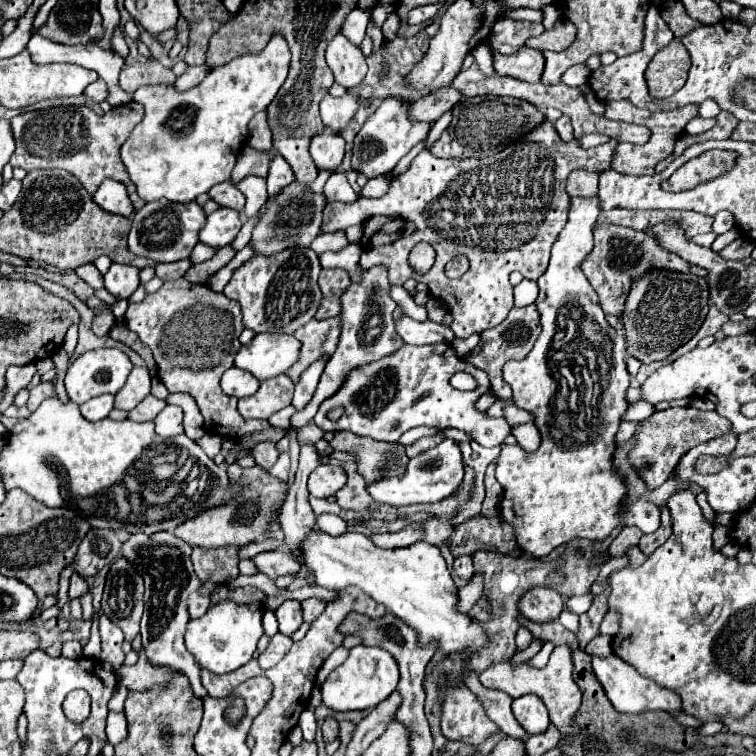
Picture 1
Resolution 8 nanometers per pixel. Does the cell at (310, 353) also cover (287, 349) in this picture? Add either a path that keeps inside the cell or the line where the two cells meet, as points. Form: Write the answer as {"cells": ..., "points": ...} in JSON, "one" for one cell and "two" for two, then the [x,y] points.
{"cells":"two","points":[[285,373],[286,369],[289,369],[290,365],[297,361],[298,353],[300,352],[300,343],[298,343],[298,340],[293,335]]}

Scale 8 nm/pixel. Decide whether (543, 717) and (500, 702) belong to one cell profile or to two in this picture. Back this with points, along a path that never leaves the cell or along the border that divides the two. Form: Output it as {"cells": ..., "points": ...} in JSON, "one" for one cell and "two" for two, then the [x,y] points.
{"cells":"two","points":[[514,699],[512,703],[513,714],[515,715],[517,722],[519,722],[519,724],[528,732],[528,735]]}

